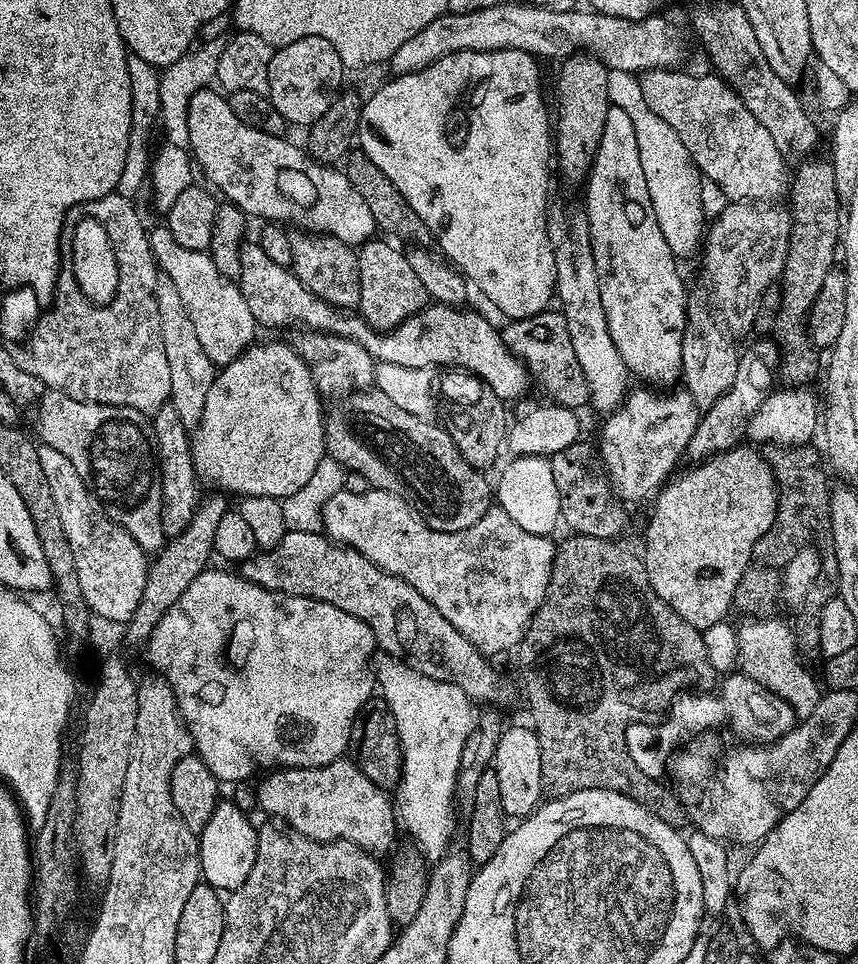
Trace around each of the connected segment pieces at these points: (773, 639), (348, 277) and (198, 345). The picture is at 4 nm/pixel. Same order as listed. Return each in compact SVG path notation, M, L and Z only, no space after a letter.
M748 618L743 621L745 623L744 625L739 625L739 627L736 628L736 654L738 657L738 668L739 671L744 673L744 675L754 678L754 682L758 682L762 686L766 686L766 690L770 690L774 694L778 694L778 698L782 698L786 702L790 702L790 706L796 712L797 717L803 718L805 716L809 716L810 714L814 714L814 706L818 706L818 702L820 701L822 695L822 684L821 681L817 679L817 677L816 680L814 677L812 677L811 670L808 669L806 665L804 665L807 663L805 663L805 661L802 659L799 650L796 649L795 631L793 631L789 625L787 628L787 626L784 625L782 621L776 619L777 618Z
M307 230L289 231L288 237L290 238L290 254L292 255L292 273L300 279L302 286L306 286L306 290L310 294L322 298L322 302L326 302L330 306L341 310L359 309L362 286L358 282L357 249L333 236L317 234Z
M157 275L156 297L158 298L158 326L162 326L162 350L166 350L166 362L170 365L170 402L182 418L182 426L194 430L200 424L202 410L206 407L206 394L210 394L210 386L214 382L218 368L210 362L210 358L206 358L206 350L202 350L202 342L198 342L194 322L190 322L190 314L186 306L182 306L182 298L168 276Z

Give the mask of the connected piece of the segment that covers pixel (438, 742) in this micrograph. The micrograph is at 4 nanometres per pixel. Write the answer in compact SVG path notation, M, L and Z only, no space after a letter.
M377 651L370 667L379 695L384 697L394 714L404 755L400 783L394 792L399 823L403 827L405 824L409 834L416 838L415 843L426 861L438 861L453 843L452 827L458 813L456 779L466 738L474 727L473 701L462 694L458 686L438 682L389 652Z

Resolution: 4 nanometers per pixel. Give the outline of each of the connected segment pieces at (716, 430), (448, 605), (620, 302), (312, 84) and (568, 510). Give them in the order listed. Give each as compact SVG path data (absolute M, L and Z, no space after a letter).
M760 338L755 342L757 344L752 344L748 349L740 352L734 386L730 386L730 390L726 390L726 394L722 394L718 402L703 409L698 426L694 430L694 438L690 438L688 443L686 456L687 459L690 458L689 461L708 460L711 456L717 456L737 447L745 439L750 418L758 410L758 406L762 406L768 393L773 391L780 367L780 349L771 338Z
M369 487L364 491L368 492L345 490L334 494L334 498L330 498L330 502L326 502L324 507L323 531L336 543L345 544L347 548L353 548L358 554L370 558L370 562L374 562L374 566L378 566L382 570L410 582L410 586L414 586L414 590L418 590L418 594L422 594L422 598L426 598L426 602L430 602L430 606L434 606L434 610L438 610L438 614L442 614L442 618L446 618L446 622L450 622L450 626L454 626L454 630L458 630L458 634L462 634L462 638L469 640L484 656L496 658L499 652L508 652L511 648L513 651L519 645L520 639L523 638L528 623L532 621L532 615L536 613L538 606L544 600L550 582L550 574L552 573L552 563L556 557L557 545L555 543L551 544L551 539L548 536L530 534L526 530L522 530L522 526L518 526L518 522L514 522L514 518L510 518L510 514L506 514L506 510L502 510L499 506L489 508L486 514L482 514L482 518L478 518L478 522L474 522L474 526L470 526L466 530L439 532L431 528L412 509L411 504L407 504L405 500L398 498L398 494L390 494L386 490L373 487Z
M609 107L608 113L606 114L606 127L602 130L602 142L598 146L598 154L594 154L594 162L592 163L592 168L588 171L588 179L586 181L586 187L583 189L584 192L584 204L583 207L586 209L588 214L588 225L590 226L590 238L592 239L592 249L594 250L594 266L598 270L598 290L602 290L602 310L606 310L606 326L610 326L610 338L614 338L614 346L618 346L618 350L622 354L622 362L626 362L629 373L633 377L636 376L637 381L643 382L648 386L660 386L656 384L668 384L664 386L672 386L672 384L681 379L682 373L680 367L682 366L682 338L684 337L684 327L688 321L688 302L689 297L684 296L684 280L680 277L680 268L678 265L677 257L673 256L670 246L666 246L666 238L662 238L662 229L658 227L658 218L654 218L654 206L650 202L650 186L646 186L646 174L642 174L642 157L638 154L638 137L634 134L634 122L630 122L630 114L626 114L626 110L621 108Z
M310 35L288 43L273 53L267 75L267 95L289 125L308 128L332 105L341 89L344 75L344 63L333 43L321 36Z
M584 443L566 446L566 450L558 450L550 458L554 470L554 486L558 486L560 520L568 523L575 535L616 540L628 524L628 512L612 491L612 484L608 480L608 472L604 469L599 451L593 445L591 448Z

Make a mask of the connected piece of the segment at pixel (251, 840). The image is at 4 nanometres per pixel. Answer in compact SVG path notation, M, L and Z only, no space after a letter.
M231 802L217 803L210 822L198 834L200 841L200 875L203 883L227 894L240 888L256 861L258 828L251 824L249 813Z

